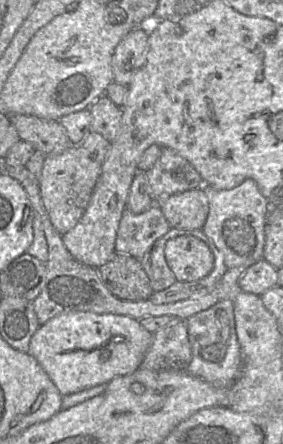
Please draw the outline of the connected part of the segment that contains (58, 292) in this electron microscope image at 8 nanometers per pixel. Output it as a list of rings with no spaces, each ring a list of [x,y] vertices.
[[[49,220],[44,221],[44,232],[48,245],[45,284],[41,293],[32,301],[40,325],[56,315],[71,311],[112,313],[130,316],[137,320],[148,316],[163,315],[170,315],[175,319],[187,319],[198,312],[209,309],[221,300],[233,300],[240,291],[239,279],[247,269],[245,266],[228,268],[218,285],[210,293],[197,298],[168,304],[155,304],[150,299],[125,301],[117,298],[108,290],[96,268],[79,262],[70,254],[63,243],[61,234],[56,231]]]

